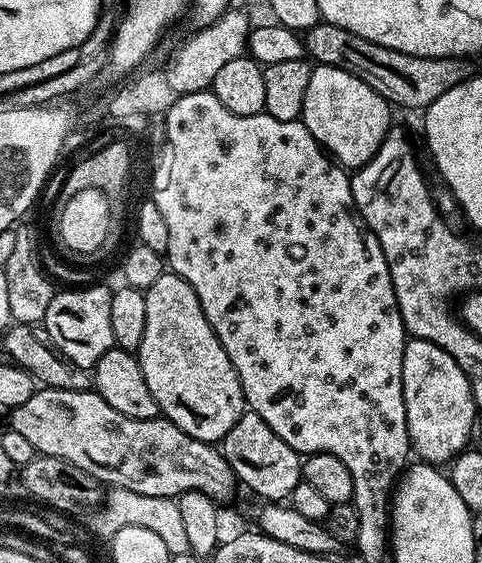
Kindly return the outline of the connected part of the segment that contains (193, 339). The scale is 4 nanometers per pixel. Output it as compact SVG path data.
M166 273L144 293L147 301L147 326L143 329L143 341L135 354L141 363L147 389L151 389L160 414L179 425L183 433L191 433L191 437L204 443L220 444L231 425L235 425L235 421L239 421L239 417L246 411L247 404L239 385L239 377L223 345L219 345L219 337L215 337L207 321L199 305L199 297L195 297L195 289L191 289L191 285L183 281L183 277Z

